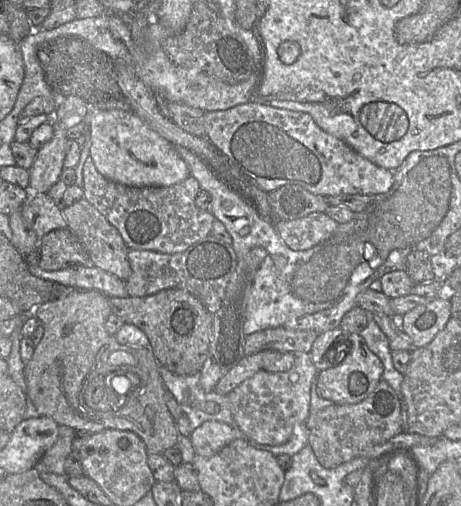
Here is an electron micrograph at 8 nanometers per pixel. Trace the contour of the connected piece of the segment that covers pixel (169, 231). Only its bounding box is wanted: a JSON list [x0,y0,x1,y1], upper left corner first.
[82,158,216,252]

